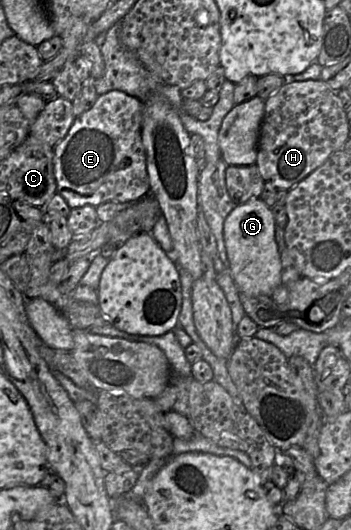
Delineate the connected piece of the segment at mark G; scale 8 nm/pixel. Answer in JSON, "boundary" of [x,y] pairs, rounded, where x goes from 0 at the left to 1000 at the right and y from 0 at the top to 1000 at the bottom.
{"boundary":[[[741,372],[675,385],[638,417],[635,440],[655,517],[678,547],[712,558],[772,558],[781,545],[803,536],[803,502],[772,391]]]}

